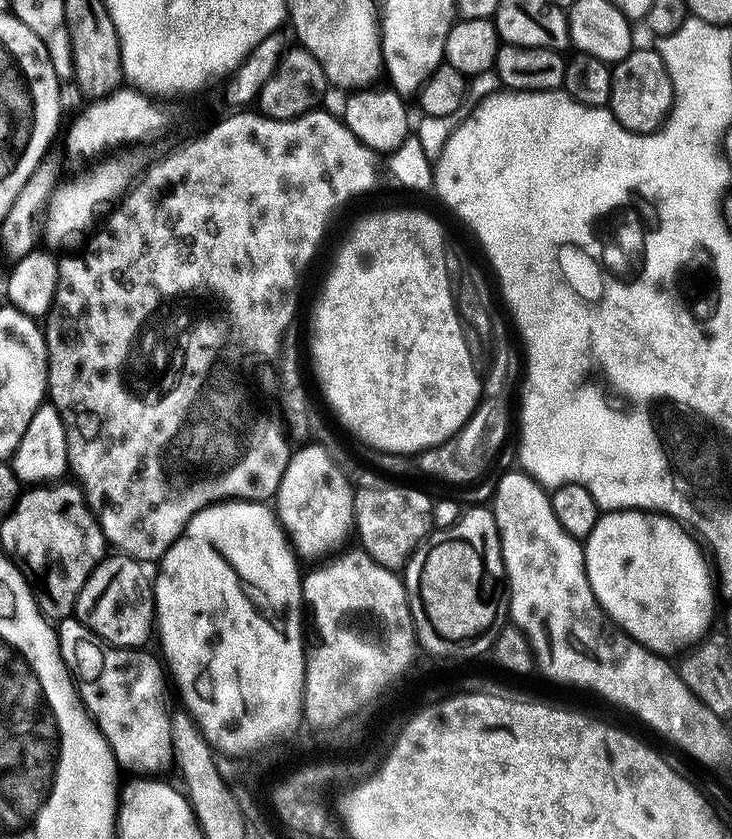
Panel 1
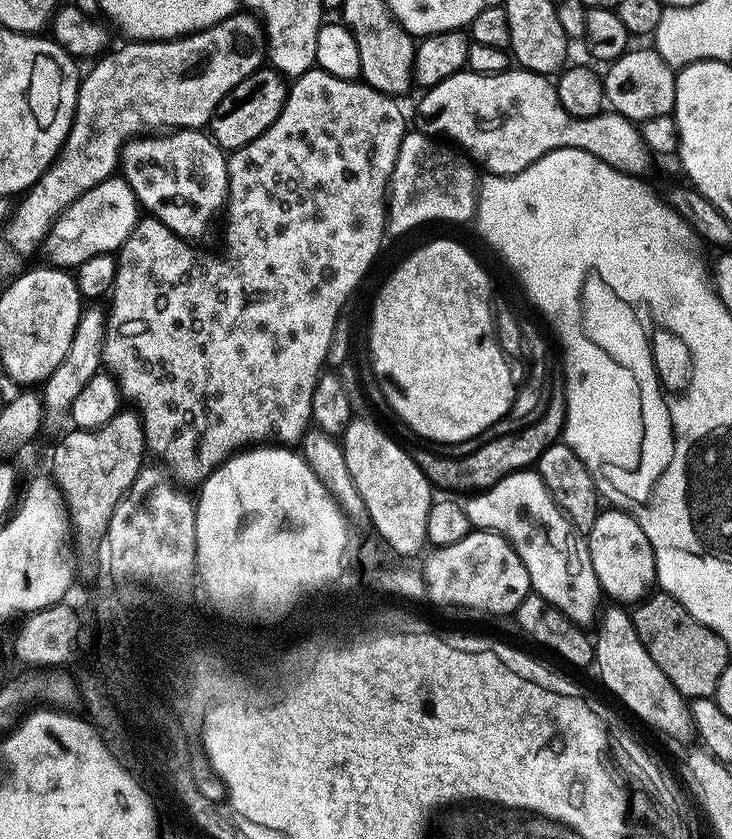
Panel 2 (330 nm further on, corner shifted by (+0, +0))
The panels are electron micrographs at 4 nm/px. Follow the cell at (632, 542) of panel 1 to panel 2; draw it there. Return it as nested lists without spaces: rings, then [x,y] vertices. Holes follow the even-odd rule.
[[[619,510],[601,511],[594,526],[586,534],[586,539],[590,562],[594,562],[594,574],[598,574],[600,591],[607,599],[608,596],[612,599],[609,601],[632,606],[653,591],[656,584],[654,549],[634,517]]]

